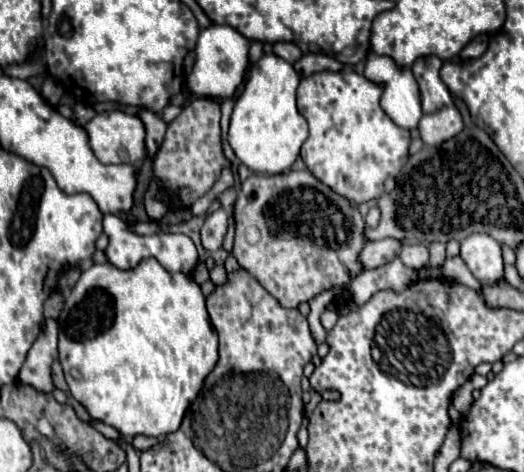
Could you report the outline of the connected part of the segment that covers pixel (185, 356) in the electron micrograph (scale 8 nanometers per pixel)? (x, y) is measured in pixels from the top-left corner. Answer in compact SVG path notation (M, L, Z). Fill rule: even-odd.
M155 258L141 260L129 270L119 270L109 262L83 270L59 316L59 362L71 396L85 406L91 418L117 428L127 438L137 434L159 438L181 426L187 408L201 392L205 376L219 360L217 346L219 338L211 326L199 284L183 272L167 272Z

